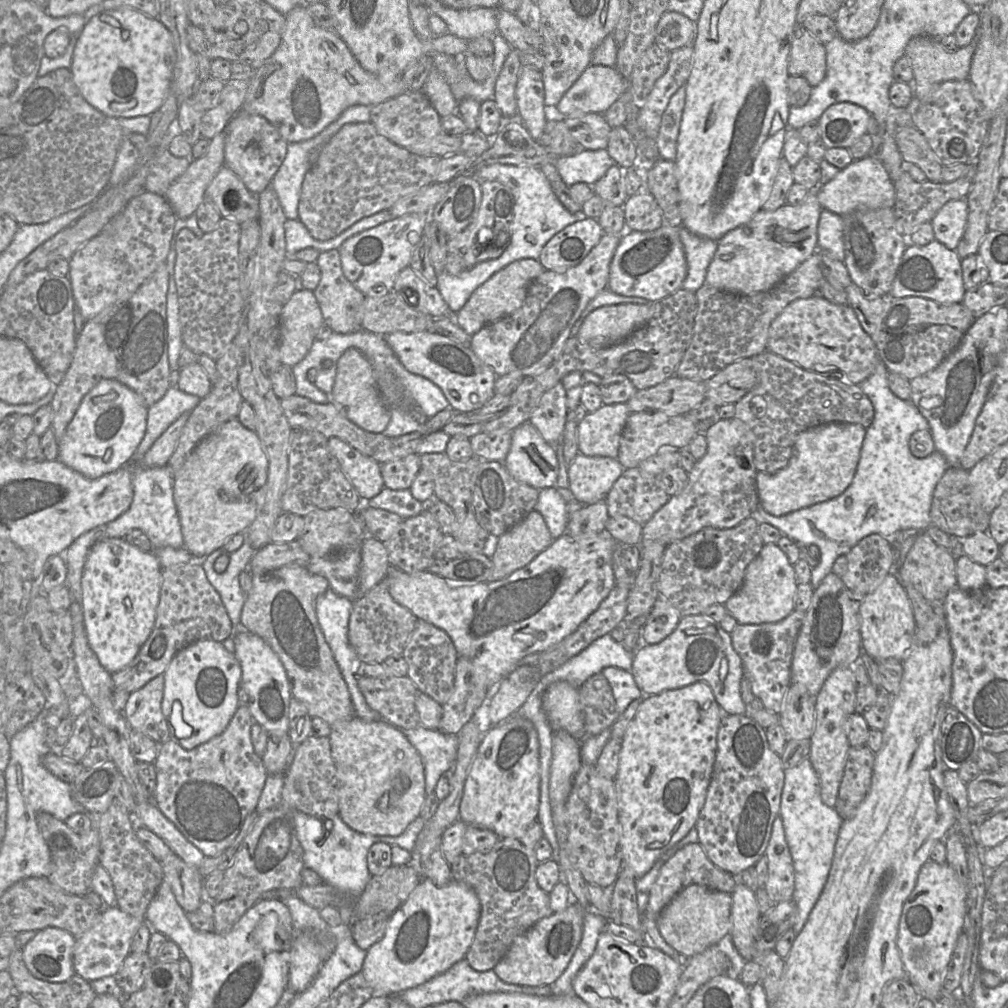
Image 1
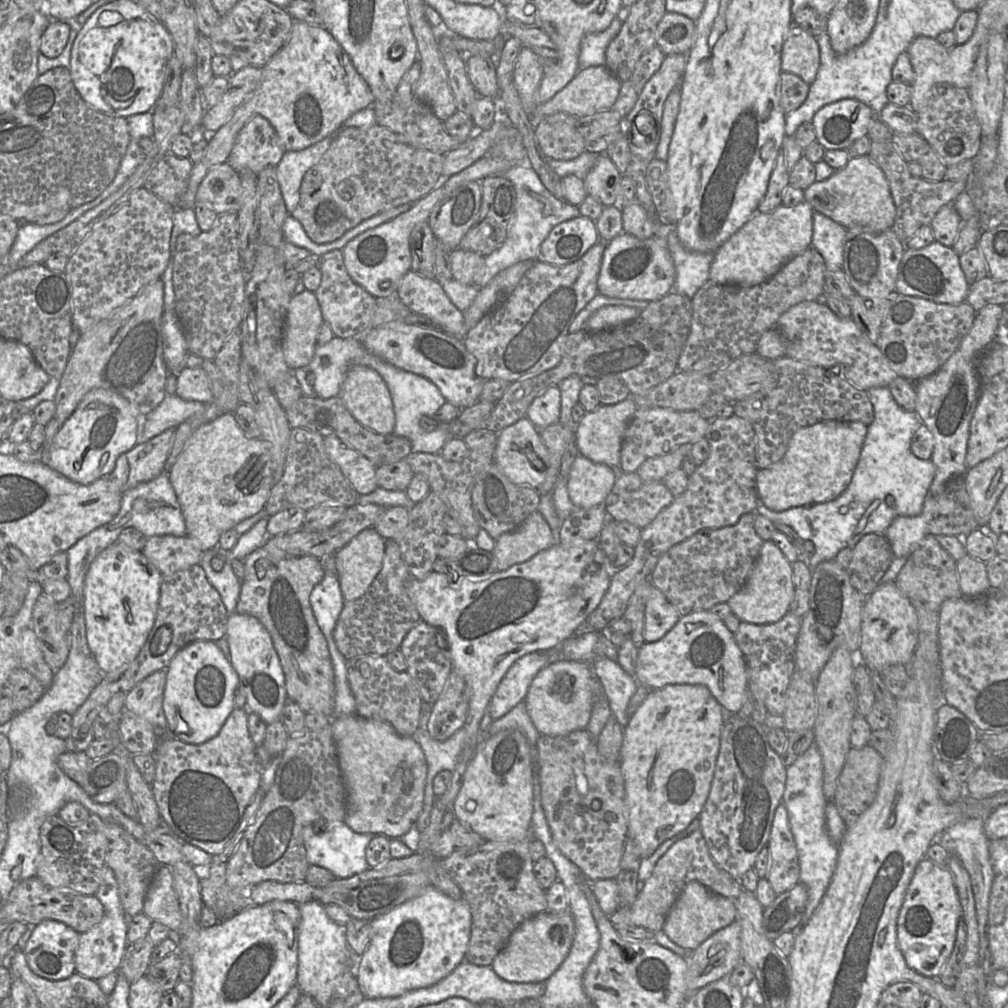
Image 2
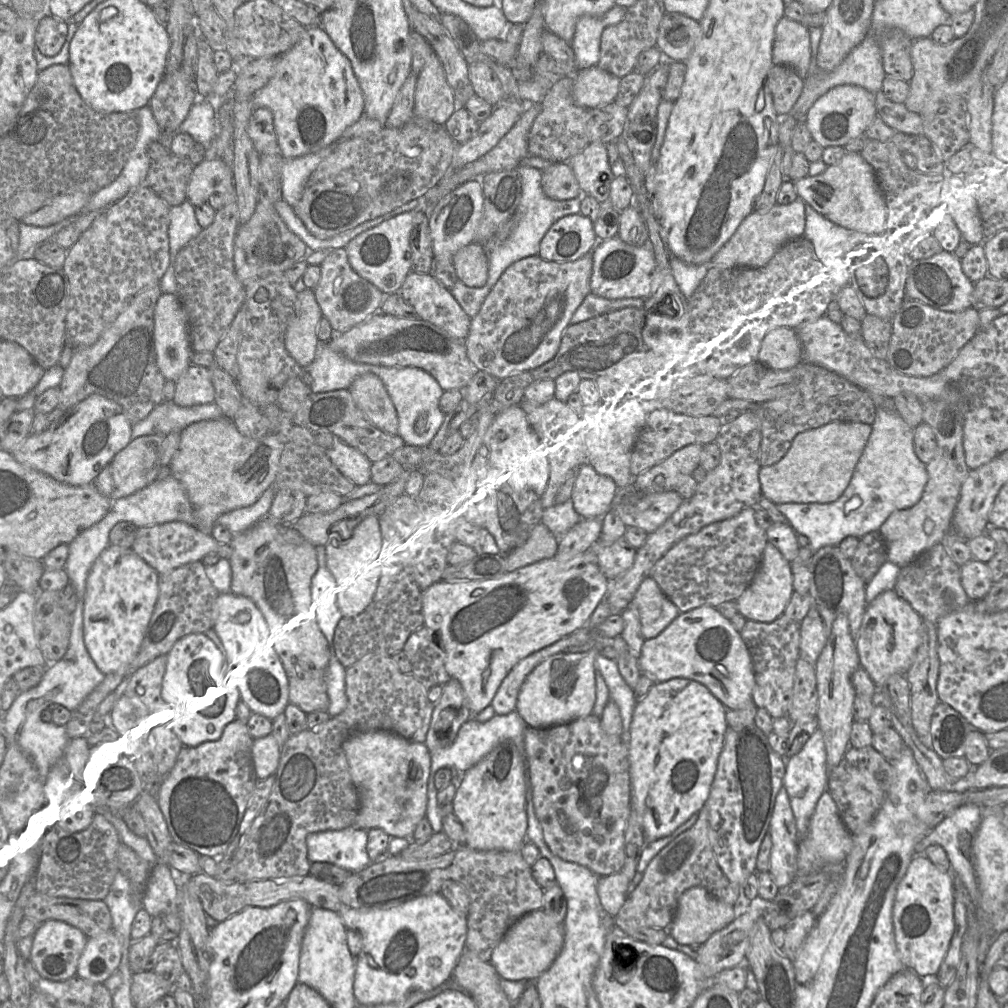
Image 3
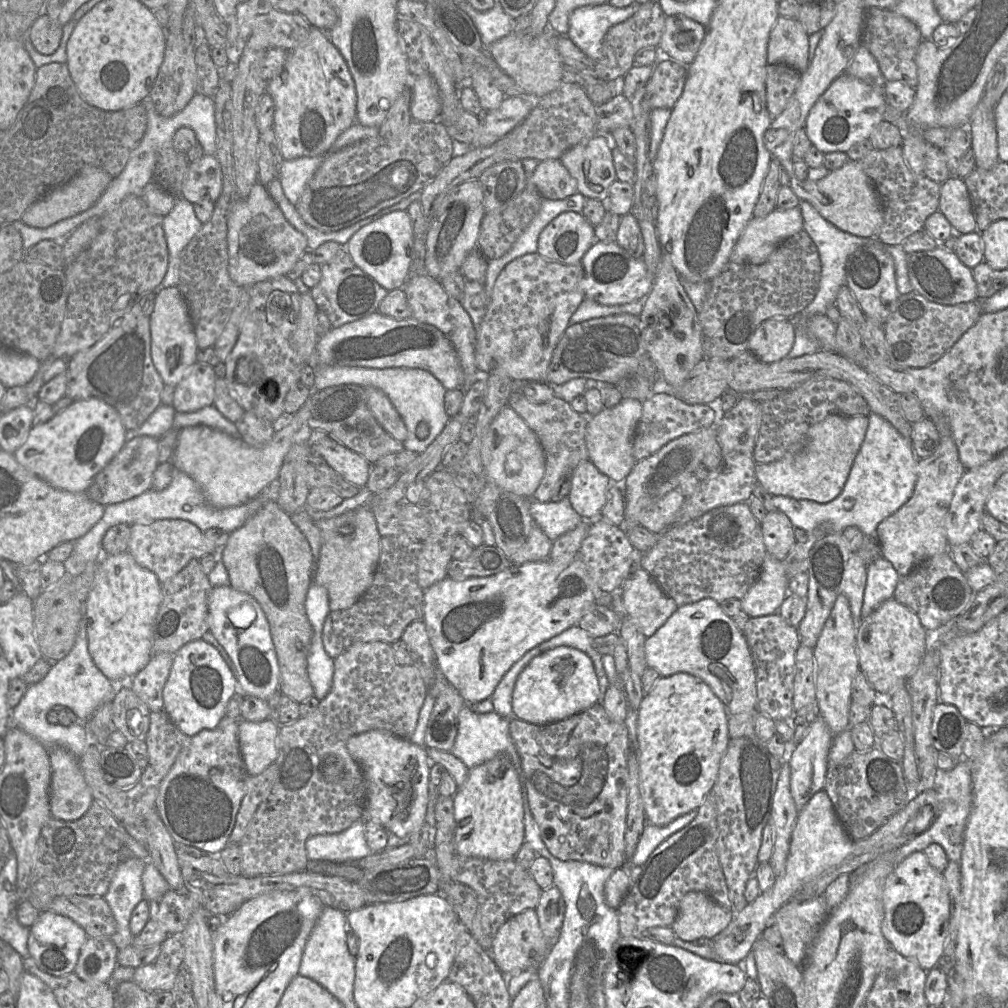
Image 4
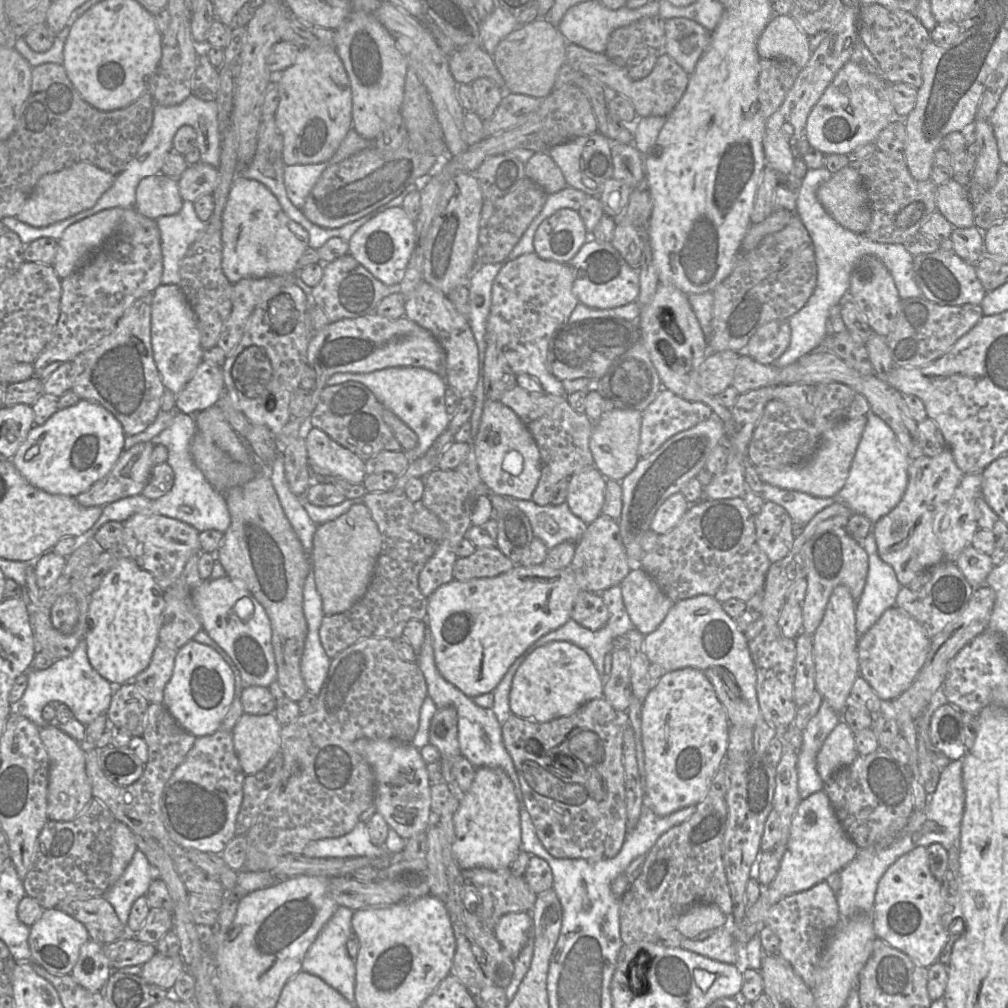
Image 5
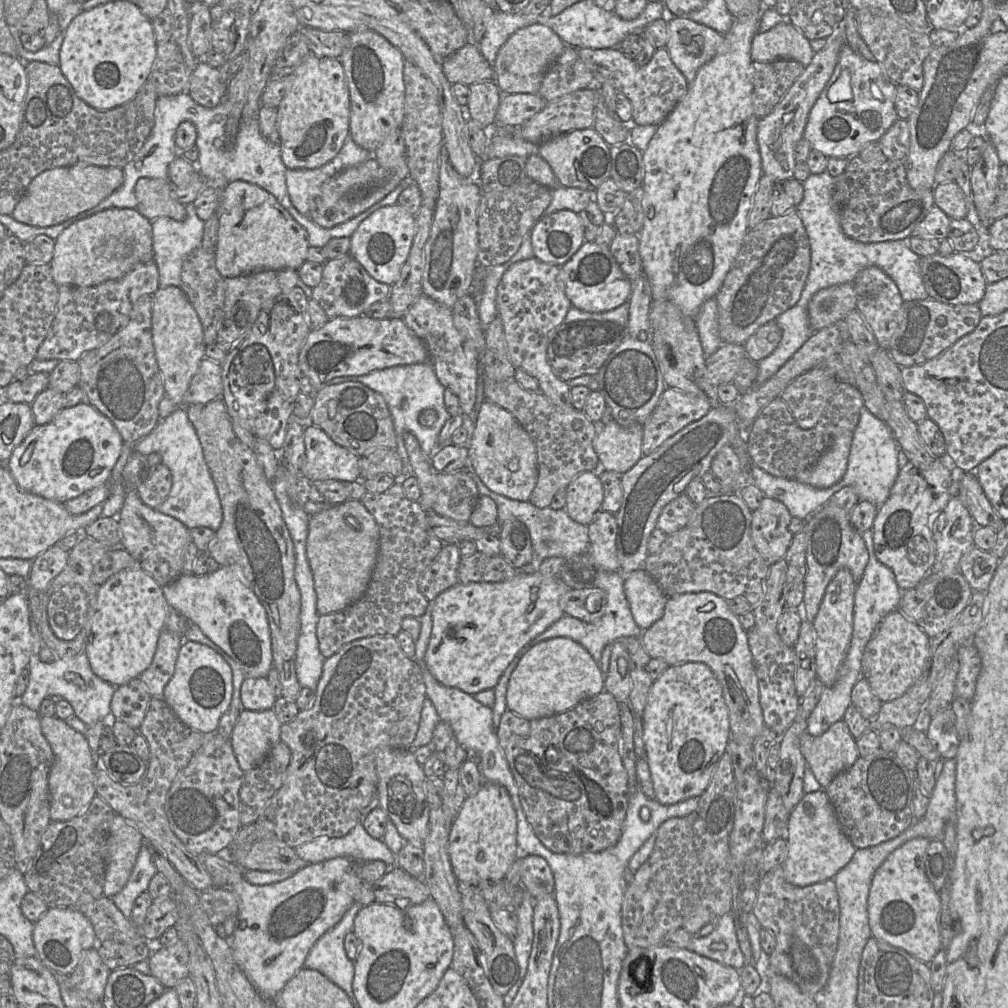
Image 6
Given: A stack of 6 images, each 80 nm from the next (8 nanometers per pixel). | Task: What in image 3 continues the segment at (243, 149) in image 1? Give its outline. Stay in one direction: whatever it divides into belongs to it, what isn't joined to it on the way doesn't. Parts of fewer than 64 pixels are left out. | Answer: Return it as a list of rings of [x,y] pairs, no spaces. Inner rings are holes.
[[[258,108],[254,111],[247,132],[260,155],[280,152],[273,123],[273,114],[269,109]]]

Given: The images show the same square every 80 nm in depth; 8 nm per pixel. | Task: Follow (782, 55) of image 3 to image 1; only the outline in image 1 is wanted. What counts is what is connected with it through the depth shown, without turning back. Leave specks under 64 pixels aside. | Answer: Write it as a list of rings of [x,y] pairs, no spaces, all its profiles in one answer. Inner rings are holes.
[[[799,24],[794,28],[788,73],[791,76],[803,77],[812,88],[821,83],[826,76],[824,44]]]

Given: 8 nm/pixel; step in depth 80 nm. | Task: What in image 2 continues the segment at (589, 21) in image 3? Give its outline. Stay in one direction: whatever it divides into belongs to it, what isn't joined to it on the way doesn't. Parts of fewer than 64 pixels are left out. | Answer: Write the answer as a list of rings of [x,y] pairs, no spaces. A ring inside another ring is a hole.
[[[617,16],[612,20],[606,30],[597,33],[589,33],[582,38],[578,58],[579,69],[605,65],[605,52],[607,46],[618,34],[621,26],[622,20]]]

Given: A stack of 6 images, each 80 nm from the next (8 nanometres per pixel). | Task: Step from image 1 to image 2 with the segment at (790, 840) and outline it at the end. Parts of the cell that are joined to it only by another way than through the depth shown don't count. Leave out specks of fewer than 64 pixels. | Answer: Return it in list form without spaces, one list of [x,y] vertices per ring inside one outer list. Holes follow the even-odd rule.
[[[814,741],[804,754],[786,768],[786,783],[782,799],[788,812],[790,828],[797,848],[800,867],[799,882],[806,886],[808,893],[801,925],[808,922],[818,907],[837,865],[838,845],[831,840],[826,830],[827,802],[823,793],[822,757]]]

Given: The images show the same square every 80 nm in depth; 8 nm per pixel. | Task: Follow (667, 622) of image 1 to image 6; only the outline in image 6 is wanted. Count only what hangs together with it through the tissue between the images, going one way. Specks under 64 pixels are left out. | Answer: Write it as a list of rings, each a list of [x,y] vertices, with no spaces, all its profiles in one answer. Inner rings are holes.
[[[645,569],[624,575],[624,591],[633,618],[642,630],[663,616],[668,596]]]

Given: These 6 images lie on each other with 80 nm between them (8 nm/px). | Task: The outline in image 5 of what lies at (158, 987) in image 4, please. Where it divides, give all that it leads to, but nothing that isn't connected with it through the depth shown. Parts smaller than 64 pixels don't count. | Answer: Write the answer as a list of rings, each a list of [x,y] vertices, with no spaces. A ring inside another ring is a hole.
[[[156,952],[142,965],[140,976],[148,983],[165,990],[172,990],[175,982],[185,970],[186,967],[180,955],[170,957]]]

